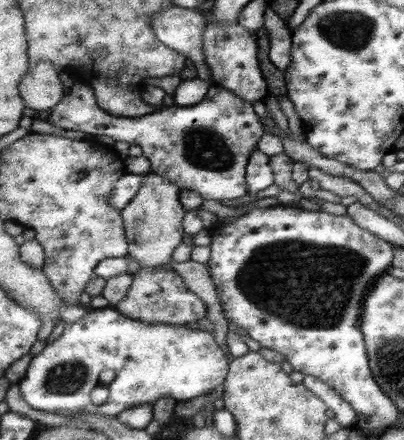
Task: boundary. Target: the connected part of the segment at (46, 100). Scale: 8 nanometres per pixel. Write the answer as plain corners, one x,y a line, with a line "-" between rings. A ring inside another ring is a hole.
42,61
36,66
30,66
22,85
19,86
23,100
27,101
28,108
34,111
52,110
65,97
58,71
52,65
54,64

